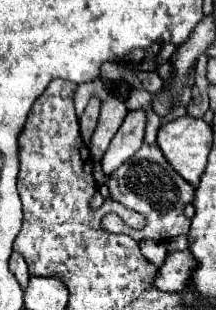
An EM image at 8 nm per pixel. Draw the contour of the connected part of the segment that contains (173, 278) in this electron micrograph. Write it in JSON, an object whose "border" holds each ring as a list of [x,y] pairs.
{"border":[[[188,250],[172,252],[158,268],[154,278],[154,288],[162,292],[182,292],[188,286],[192,270],[194,270],[194,258],[190,256]]]}

